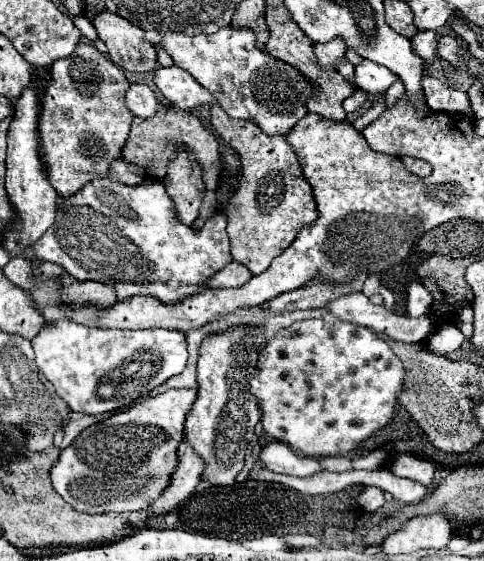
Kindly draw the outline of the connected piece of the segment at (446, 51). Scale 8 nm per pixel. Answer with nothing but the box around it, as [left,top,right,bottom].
[437,36,459,66]

